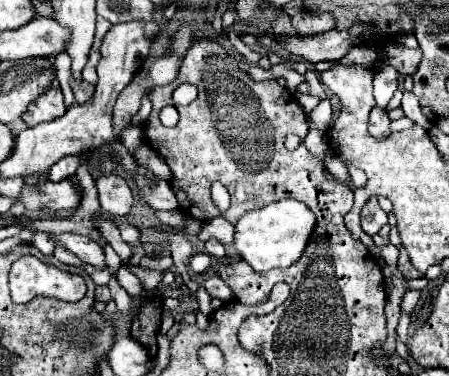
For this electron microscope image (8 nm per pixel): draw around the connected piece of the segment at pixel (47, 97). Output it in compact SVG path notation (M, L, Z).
M53 82L53 86L41 98L31 102L23 120L27 126L37 126L41 122L51 122L51 120L61 118L61 114L65 114L65 110L67 110L67 106L63 104L63 94L59 90L59 82Z

